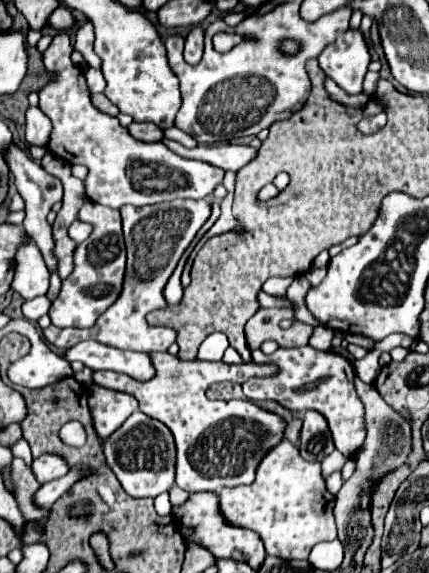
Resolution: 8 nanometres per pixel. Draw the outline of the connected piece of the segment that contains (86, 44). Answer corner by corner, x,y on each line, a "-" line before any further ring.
84,23
84,25
80,25
78,31
76,31
74,49
80,51
80,53
84,55
86,63
88,63
90,67
100,69
100,57
94,53
92,43
94,43
94,27
92,27
92,23

